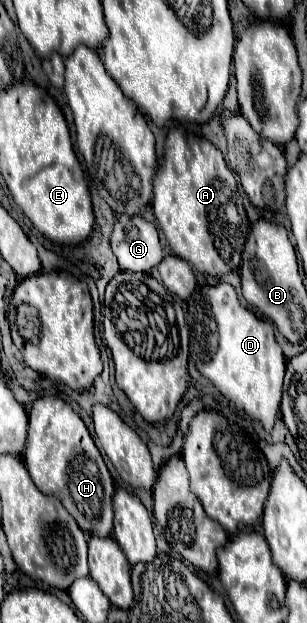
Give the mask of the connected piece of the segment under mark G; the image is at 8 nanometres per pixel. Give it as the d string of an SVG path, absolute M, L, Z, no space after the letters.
M117 216L111 234L111 250L117 256L121 270L131 272L151 272L163 260L159 232L141 216Z

